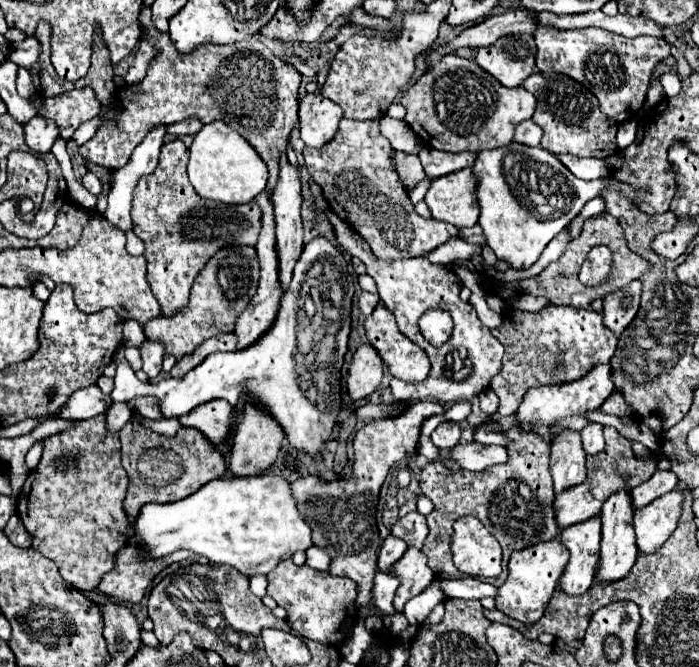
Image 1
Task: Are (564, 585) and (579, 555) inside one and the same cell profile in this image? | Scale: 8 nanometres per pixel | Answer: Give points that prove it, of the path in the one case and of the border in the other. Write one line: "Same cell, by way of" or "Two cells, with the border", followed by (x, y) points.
Same cell, by way of (575, 570)

